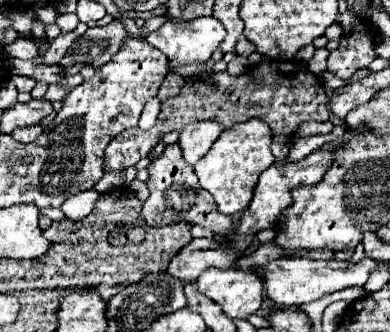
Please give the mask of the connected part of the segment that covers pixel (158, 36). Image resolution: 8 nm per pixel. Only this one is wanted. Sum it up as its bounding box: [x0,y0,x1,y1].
[147,17,225,63]

